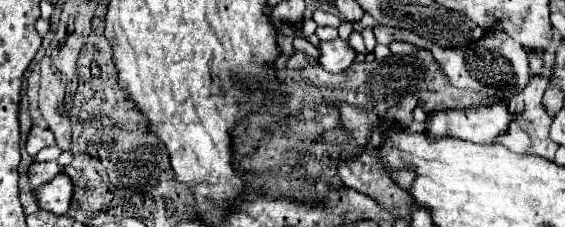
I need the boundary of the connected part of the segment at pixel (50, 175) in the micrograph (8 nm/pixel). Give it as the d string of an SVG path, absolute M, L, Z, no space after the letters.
M46 161L46 163L32 163L28 167L28 183L30 183L30 189L36 191L40 185L44 185L46 181L52 181L56 175L58 175L60 165L56 161Z

